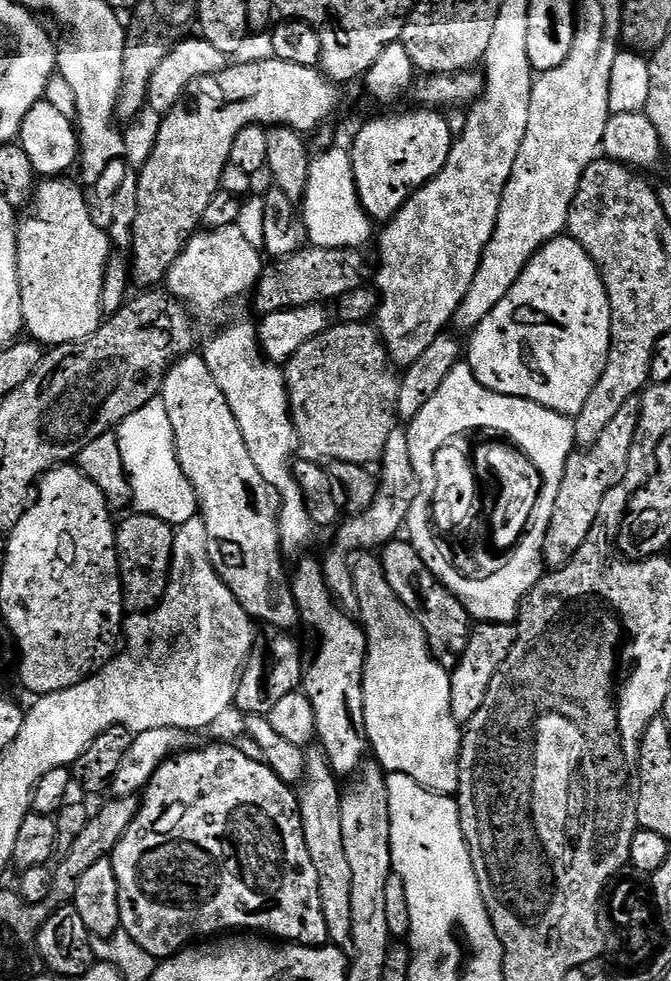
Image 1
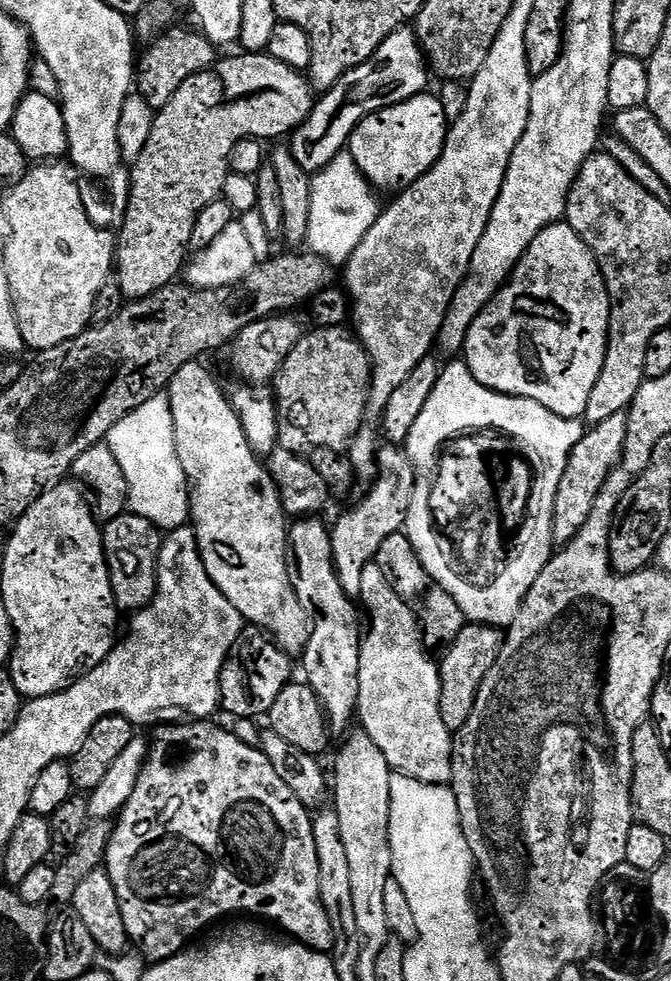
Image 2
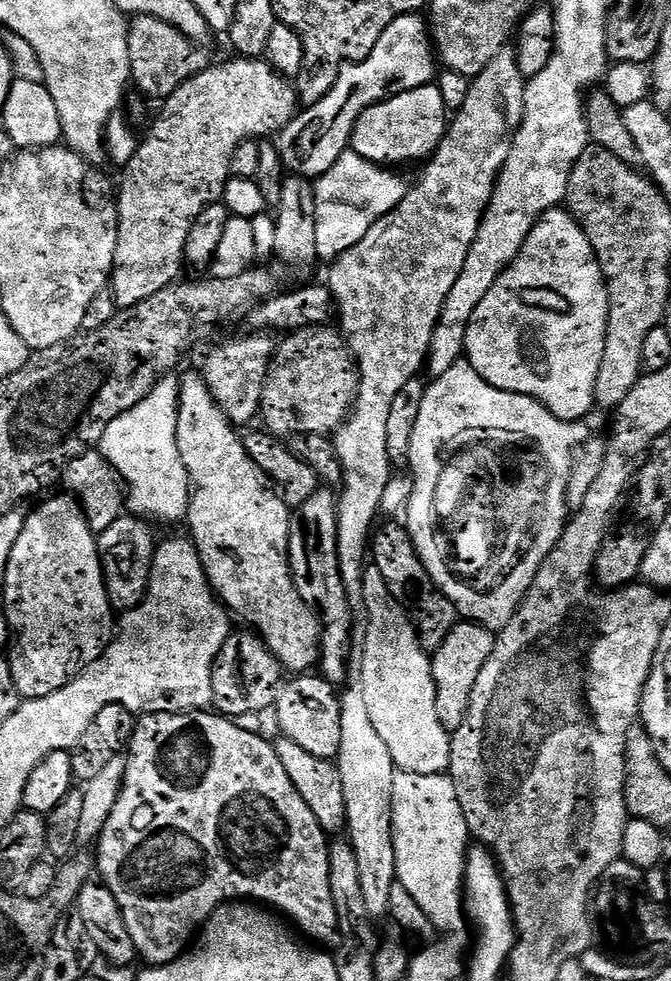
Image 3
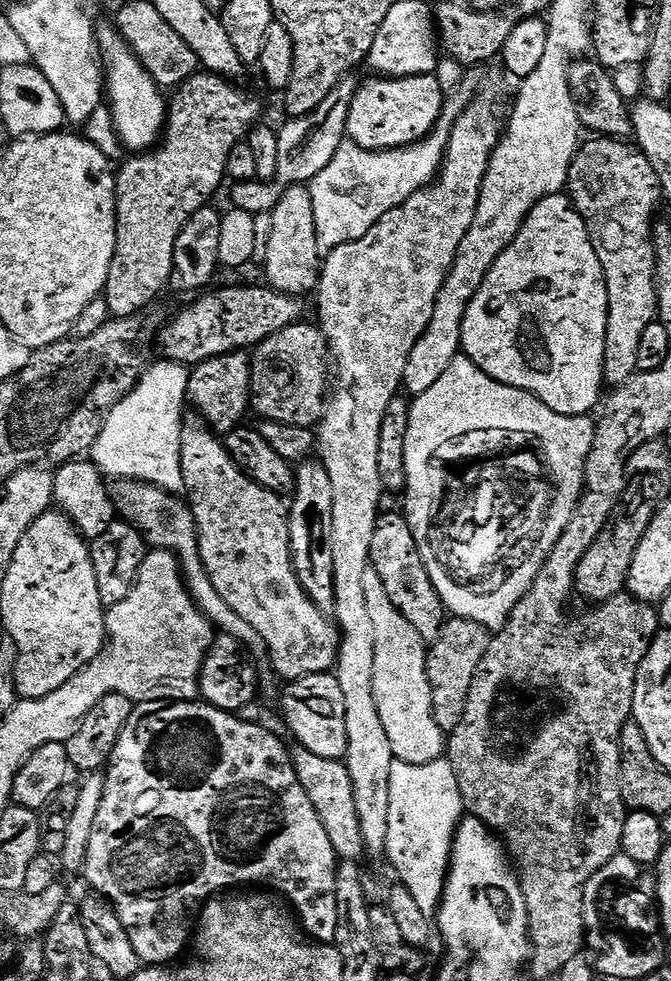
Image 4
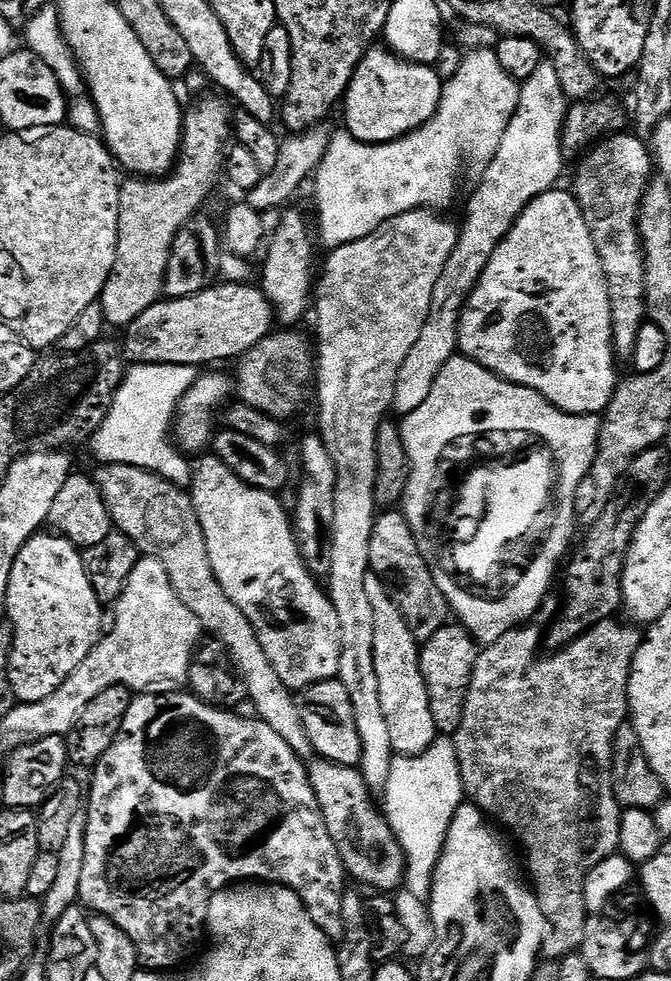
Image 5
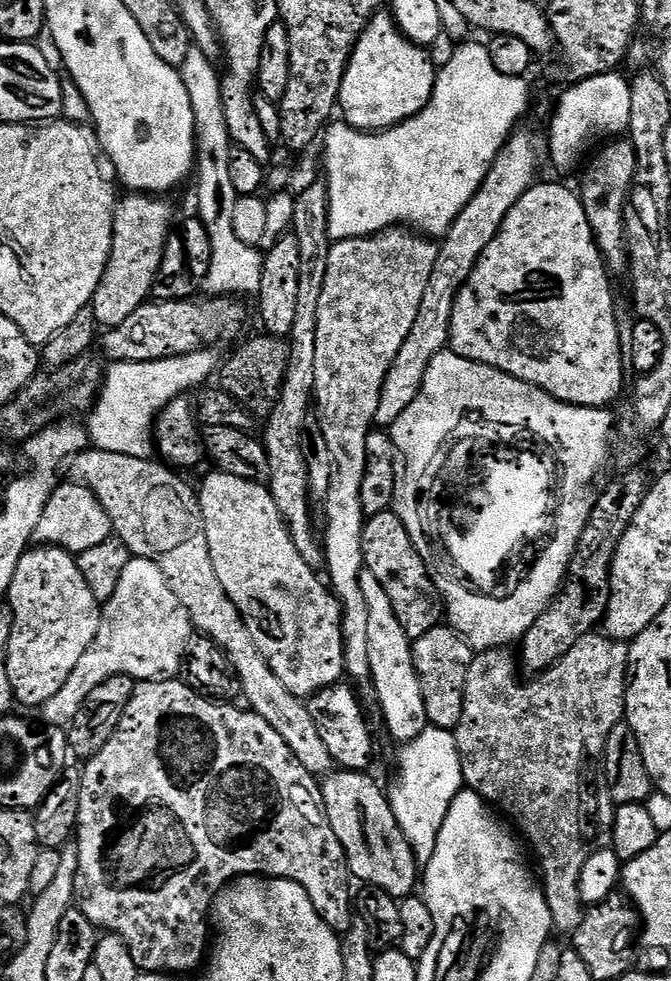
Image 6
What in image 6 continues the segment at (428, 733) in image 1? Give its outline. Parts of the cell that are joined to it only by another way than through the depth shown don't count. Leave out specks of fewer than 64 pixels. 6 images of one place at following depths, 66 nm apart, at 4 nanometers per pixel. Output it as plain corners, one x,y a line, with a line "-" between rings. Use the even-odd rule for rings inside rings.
365,570
360,574
360,581
366,606
370,606
370,684
376,687
376,700
380,703
380,712
389,732
405,745
429,727
426,702
422,698
422,686
412,657
412,641
406,630
402,630
402,622
398,622
398,614
394,614
394,606
390,606
390,594
382,590
378,578

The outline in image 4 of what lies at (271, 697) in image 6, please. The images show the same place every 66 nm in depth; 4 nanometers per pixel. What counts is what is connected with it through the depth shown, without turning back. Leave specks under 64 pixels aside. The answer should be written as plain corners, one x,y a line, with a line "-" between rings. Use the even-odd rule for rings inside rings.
117,479
110,491
119,519
133,524
144,535
149,549
176,554
188,593
213,625
223,635
239,640
253,657
267,657
268,647
266,642
262,642
262,634
258,634
258,630
254,630
254,626
250,626
250,622
246,622
246,618
242,618
242,614
238,614
234,606
230,606
230,602
226,602
222,594
218,594
218,590
214,590
214,582
200,557
200,539
196,533
196,519
191,507
179,495
156,488
153,484
143,484
141,480

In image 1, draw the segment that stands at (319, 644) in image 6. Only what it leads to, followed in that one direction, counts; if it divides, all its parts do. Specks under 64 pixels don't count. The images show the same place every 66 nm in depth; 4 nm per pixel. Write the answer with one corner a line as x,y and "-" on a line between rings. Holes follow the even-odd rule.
189,354
176,361
176,363
168,369
168,373
164,379
162,399
166,406
166,414
170,414
170,426
174,430
176,457
182,466
182,470
186,474
186,478
194,486
198,501
199,515
203,516
206,526
208,527
212,565
216,568
217,574
226,582
226,586
230,586
230,590
236,595
240,605
252,615
253,621
273,628
283,628
285,630
295,629
295,627
300,624
300,611
298,610
296,599
292,593
289,573
284,573
283,558
285,559
285,557
282,555
282,549
280,547
280,522
277,509
274,507
273,493
270,491
268,483
262,478
262,474
258,474
258,466
254,466
254,458
250,458
250,450
246,450
246,442
242,438
242,430
238,426
238,422
226,402
226,394
222,394
222,390
214,382
214,374
210,374
210,366
206,366
203,355

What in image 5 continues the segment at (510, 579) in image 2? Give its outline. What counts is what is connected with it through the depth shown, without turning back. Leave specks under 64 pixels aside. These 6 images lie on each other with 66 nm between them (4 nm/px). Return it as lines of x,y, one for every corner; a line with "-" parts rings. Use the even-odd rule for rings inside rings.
463,354
452,356
450,362
442,366
434,382
434,390
430,390
426,402
422,402
418,410
403,417
400,437
406,446
410,471
402,511
416,536
421,531
425,508
428,508
427,476
433,469
438,450
454,436
461,436
466,431
484,432
484,428
532,428
532,432
544,432
544,436
552,440
556,456
560,456
560,464
564,464
564,484
560,484
560,520
556,520
556,532
552,532
552,540
548,540
544,547
544,556
536,560
532,572
528,572
528,577
520,583
520,588
516,588
516,592
512,592
512,596
508,596
504,604
484,604
484,600
472,600
472,596
464,596
464,592
459,592
456,584
452,584
452,580
448,580
444,572
434,573
434,582
438,582
438,590
442,590
448,600
455,619
472,633
477,645
487,646
498,642
502,634
531,621
532,615
543,606
544,599
552,588
552,579
555,576
557,579
574,544
572,535
578,529
578,493
591,473
596,457
600,421
599,415
571,416
568,412
558,410
541,392
535,392
521,384
511,384
509,380
494,375

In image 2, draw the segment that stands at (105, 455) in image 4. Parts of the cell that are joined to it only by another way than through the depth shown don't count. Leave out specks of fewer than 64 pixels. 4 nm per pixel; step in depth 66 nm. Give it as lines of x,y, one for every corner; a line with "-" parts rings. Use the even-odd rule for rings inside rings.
161,394
142,402
138,410
126,414
112,427
106,438
122,474
128,483
128,506
136,516
154,522
161,530
183,528
190,520
190,489
176,457
174,414
167,395

